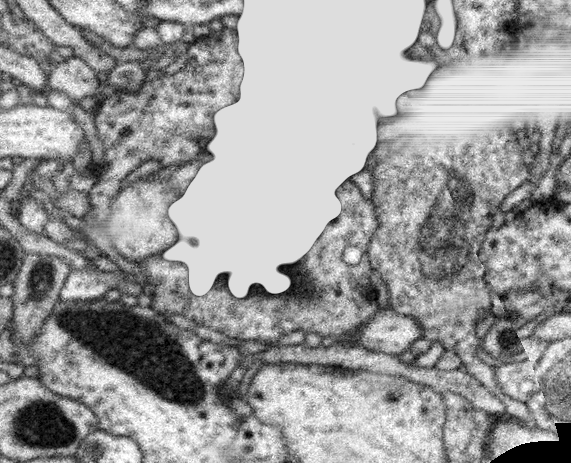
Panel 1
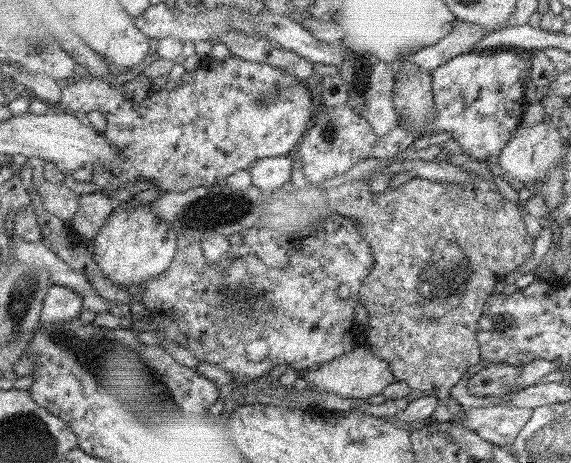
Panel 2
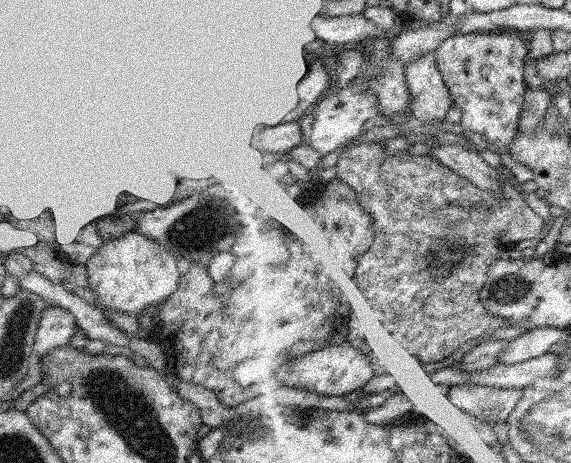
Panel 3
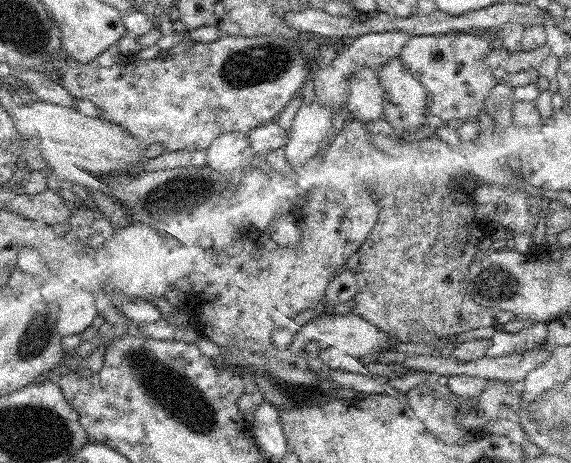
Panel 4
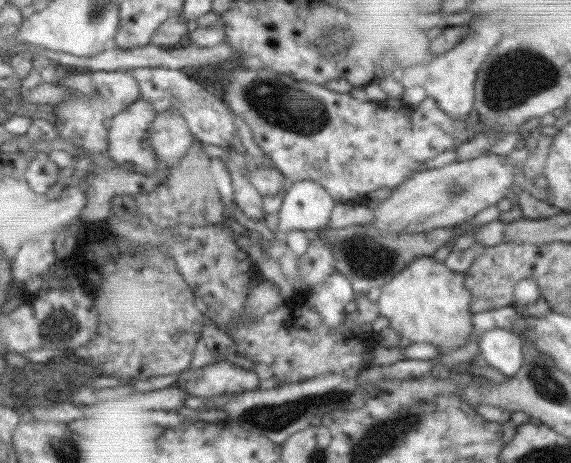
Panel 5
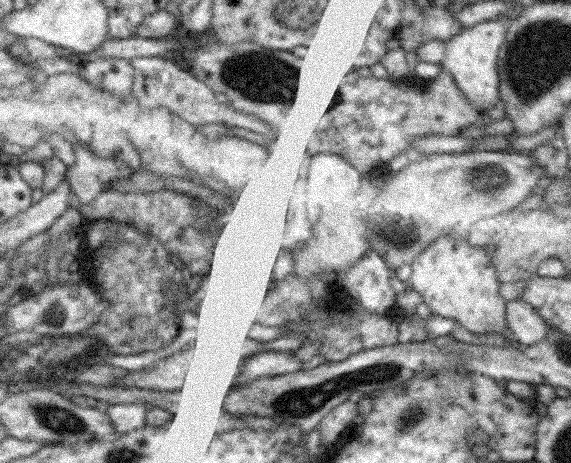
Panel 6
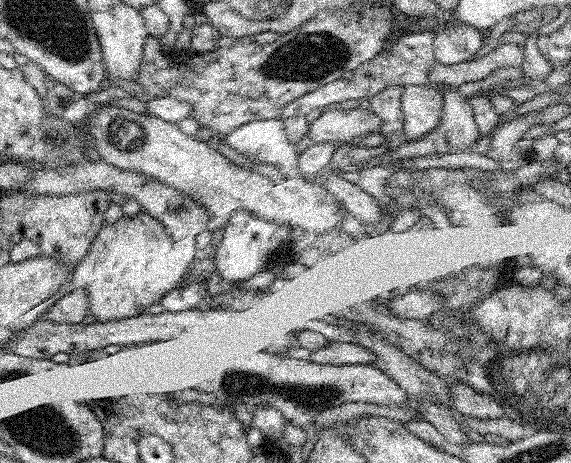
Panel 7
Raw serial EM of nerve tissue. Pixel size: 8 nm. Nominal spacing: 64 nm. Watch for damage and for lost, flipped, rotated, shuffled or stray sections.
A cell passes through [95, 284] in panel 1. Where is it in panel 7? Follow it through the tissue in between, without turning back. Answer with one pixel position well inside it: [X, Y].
[73, 309]

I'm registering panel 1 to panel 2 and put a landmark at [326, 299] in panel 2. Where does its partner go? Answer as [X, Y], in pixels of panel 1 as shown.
[335, 263]

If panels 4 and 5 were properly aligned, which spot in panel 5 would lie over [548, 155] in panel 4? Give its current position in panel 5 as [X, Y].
[8, 188]

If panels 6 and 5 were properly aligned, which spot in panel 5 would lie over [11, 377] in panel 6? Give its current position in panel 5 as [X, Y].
[18, 398]

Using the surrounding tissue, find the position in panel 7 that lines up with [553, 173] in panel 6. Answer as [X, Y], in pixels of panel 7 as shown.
[65, 123]

